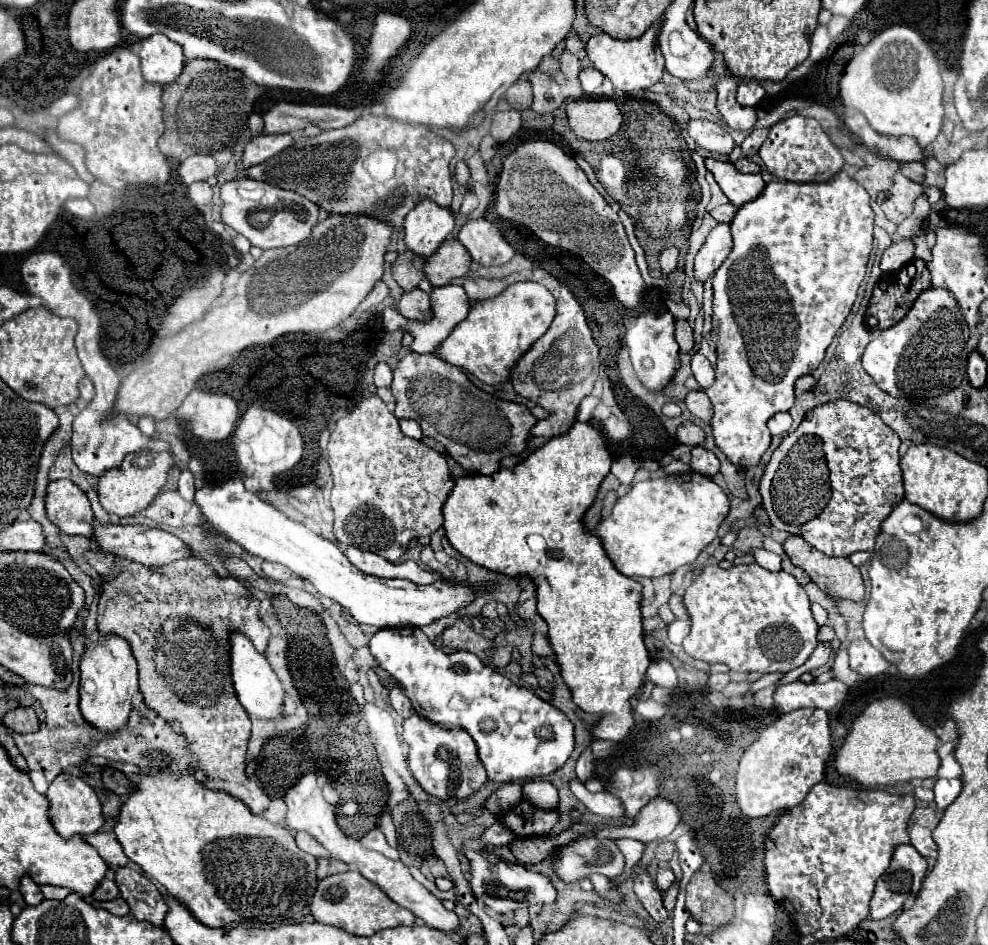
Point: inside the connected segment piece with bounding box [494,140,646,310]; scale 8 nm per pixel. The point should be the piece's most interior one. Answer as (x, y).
(541, 187)

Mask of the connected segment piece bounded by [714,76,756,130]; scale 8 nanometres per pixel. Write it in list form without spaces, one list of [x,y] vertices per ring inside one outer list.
[[[722,76],[716,82],[716,92],[718,92],[718,102],[716,108],[722,116],[722,120],[732,128],[732,130],[752,130],[756,124],[756,110],[748,106],[740,106],[736,102],[736,88],[738,82],[730,76]]]

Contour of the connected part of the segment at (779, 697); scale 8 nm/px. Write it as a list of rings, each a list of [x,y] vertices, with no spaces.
[[[796,680],[774,690],[774,708],[778,712],[792,712],[798,708],[822,708],[828,712],[840,706],[846,696],[848,686],[840,680],[830,680],[826,684],[804,684]]]

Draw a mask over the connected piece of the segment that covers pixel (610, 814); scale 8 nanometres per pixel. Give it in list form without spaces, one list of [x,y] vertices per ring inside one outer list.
[[[572,780],[570,782],[570,788],[572,792],[576,794],[576,798],[580,802],[584,802],[584,806],[598,814],[598,816],[604,816],[608,820],[618,820],[618,818],[626,818],[626,808],[622,804],[622,800],[610,792],[598,792],[598,794],[592,794],[588,792],[578,780]]]

